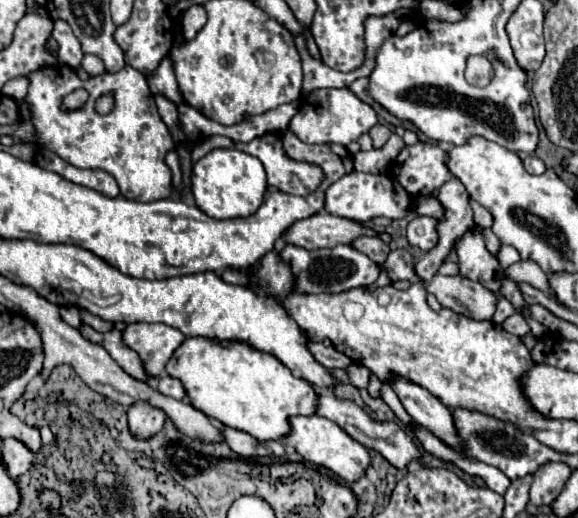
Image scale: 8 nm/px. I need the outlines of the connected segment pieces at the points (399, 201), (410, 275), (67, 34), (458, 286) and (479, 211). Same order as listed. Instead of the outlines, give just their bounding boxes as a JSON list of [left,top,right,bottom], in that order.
[[324,171,412,223],[382,249,420,283],[52,21,84,69],[426,273,498,321],[470,201,492,229]]

